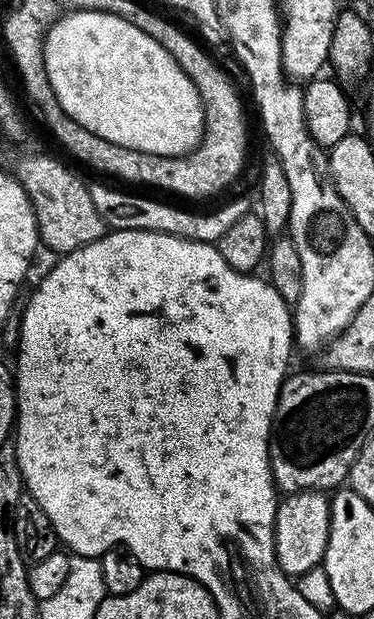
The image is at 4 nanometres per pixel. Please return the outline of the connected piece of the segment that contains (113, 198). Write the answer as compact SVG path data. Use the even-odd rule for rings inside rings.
M90 186L92 204L96 204L96 212L105 220L111 231L135 230L145 234L167 234L168 236L180 236L193 242L221 243L226 235L238 221L244 220L244 216L251 213L252 206L246 198L238 198L227 206L219 208L215 214L197 214L194 210L185 210L182 206L173 206L170 202L157 202L154 198L145 198L145 193L131 192L126 188L113 190L110 186Z

